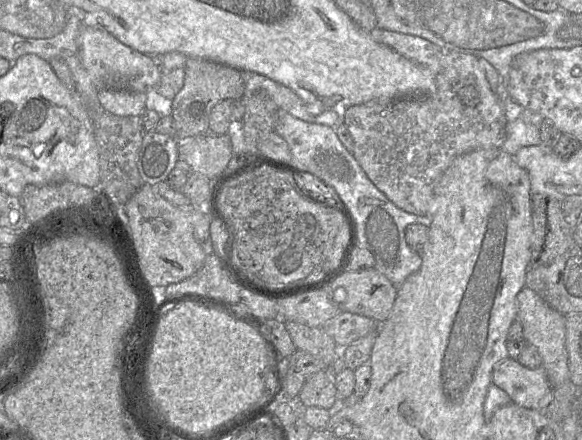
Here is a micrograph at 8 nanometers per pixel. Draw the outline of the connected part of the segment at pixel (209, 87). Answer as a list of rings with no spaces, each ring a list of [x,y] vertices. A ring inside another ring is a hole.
[[[188,57],[187,61],[184,66],[184,71],[185,71],[185,78],[184,78],[184,84],[181,90],[175,95],[175,97],[172,100],[172,117],[174,119],[174,124],[175,124],[175,136],[174,138],[178,141],[178,146],[179,146],[179,141],[184,141],[187,138],[192,138],[194,136],[199,136],[199,135],[205,135],[205,134],[210,134],[209,133],[209,117],[212,109],[214,106],[219,103],[222,100],[237,100],[241,99],[245,93],[245,85],[242,79],[241,75],[241,70],[233,68],[231,66],[221,64],[215,61],[207,60],[207,59],[200,59],[200,58],[195,58],[195,57]]]

